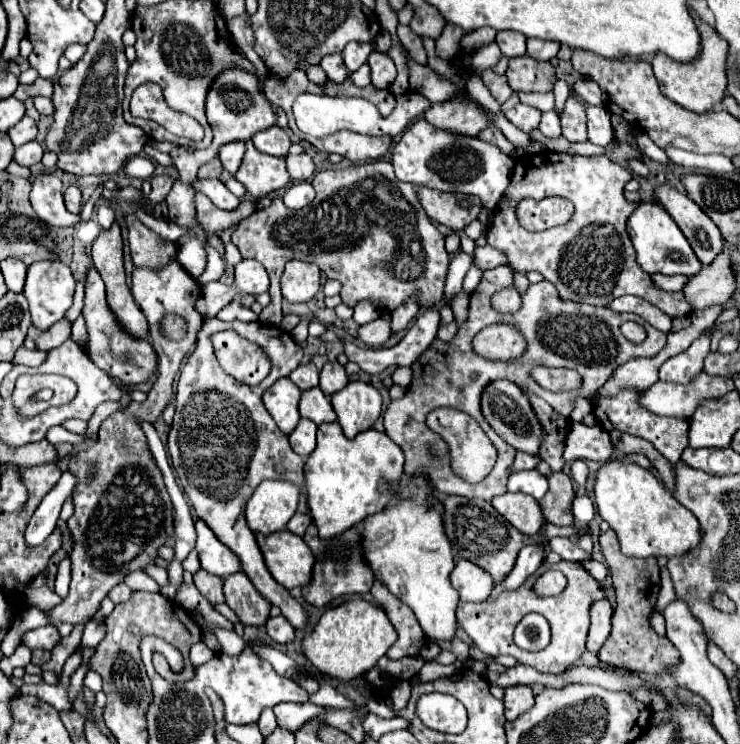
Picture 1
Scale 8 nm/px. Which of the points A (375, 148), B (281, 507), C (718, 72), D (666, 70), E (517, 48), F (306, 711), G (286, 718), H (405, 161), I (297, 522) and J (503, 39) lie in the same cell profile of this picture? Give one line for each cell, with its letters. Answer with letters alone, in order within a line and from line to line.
A
B
C D
E J
F G
H
I

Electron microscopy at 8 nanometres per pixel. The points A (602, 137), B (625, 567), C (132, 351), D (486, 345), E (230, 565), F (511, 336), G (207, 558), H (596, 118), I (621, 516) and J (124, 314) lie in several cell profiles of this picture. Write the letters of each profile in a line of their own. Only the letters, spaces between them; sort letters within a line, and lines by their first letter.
A H
B
C
D F
E G
I
J

